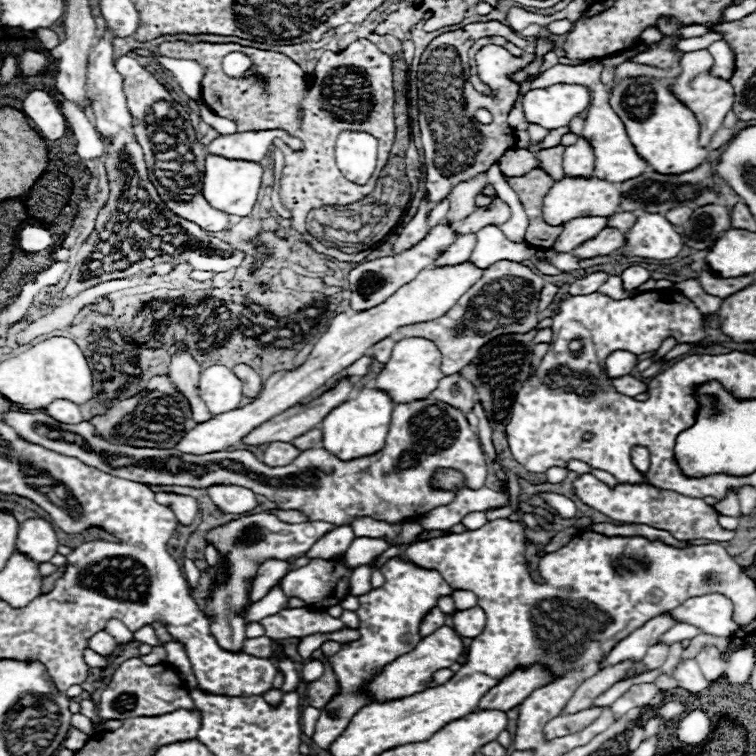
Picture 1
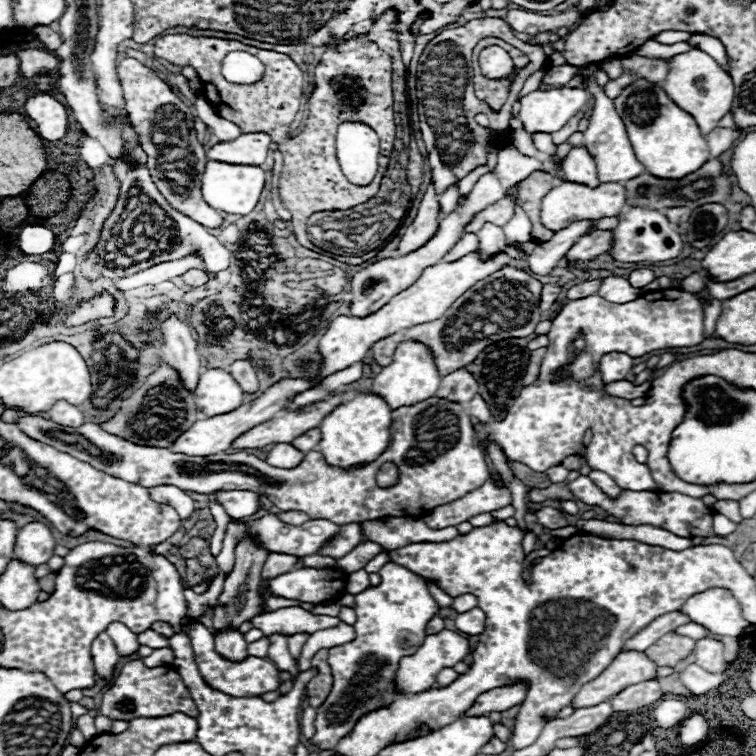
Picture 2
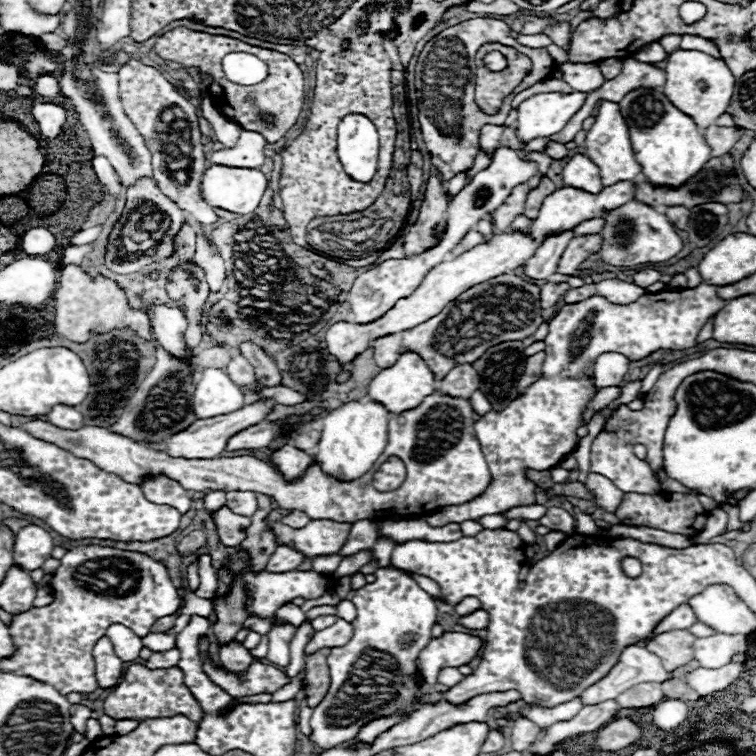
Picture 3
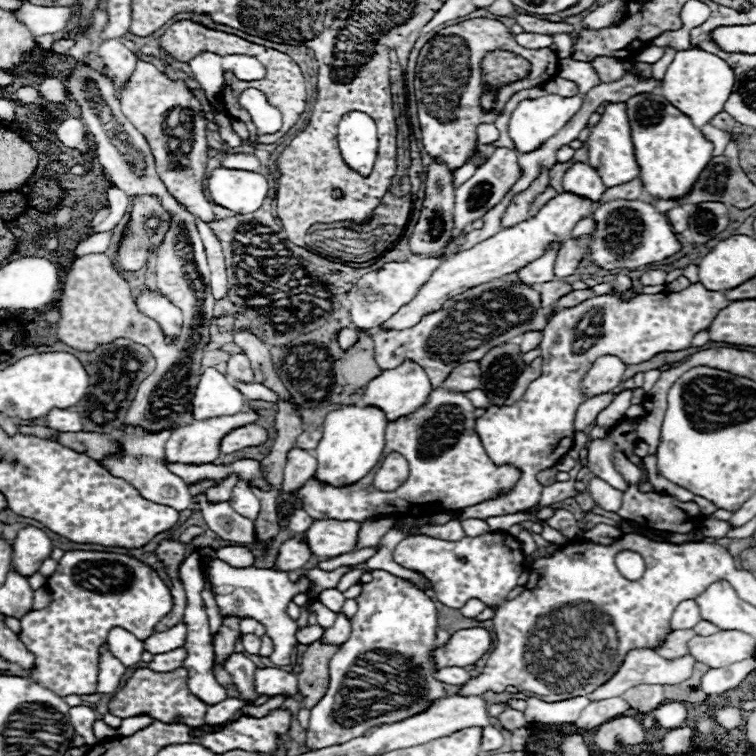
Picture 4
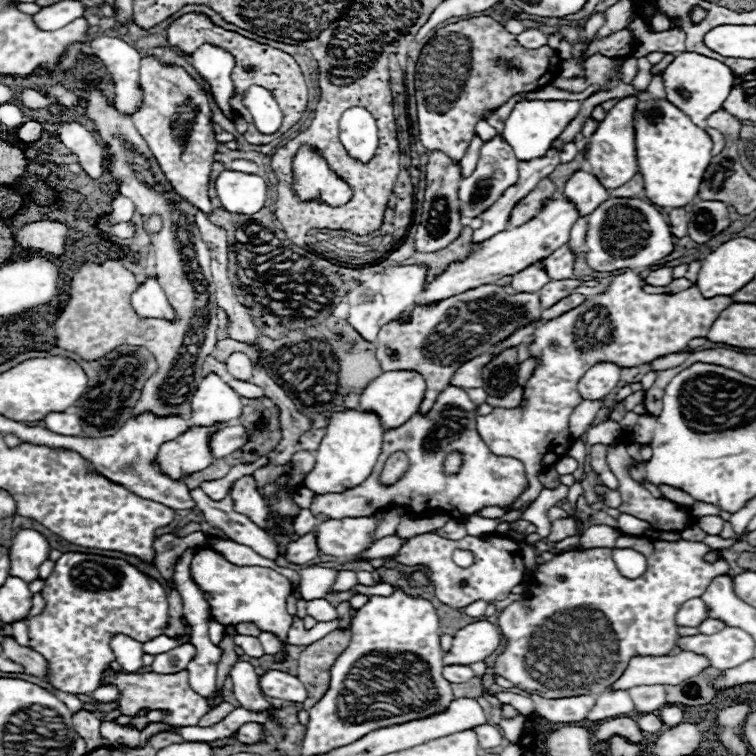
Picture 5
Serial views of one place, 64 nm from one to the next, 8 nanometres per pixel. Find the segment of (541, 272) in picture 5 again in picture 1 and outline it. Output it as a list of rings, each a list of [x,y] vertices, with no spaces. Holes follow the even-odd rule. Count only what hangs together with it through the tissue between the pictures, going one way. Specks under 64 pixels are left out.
[[[582,216],[582,218],[574,218],[570,220],[562,234],[558,236],[558,240],[554,242],[554,246],[550,250],[556,252],[572,252],[574,248],[578,248],[582,242],[594,238],[596,234],[602,232],[602,228],[608,226],[608,216]]]

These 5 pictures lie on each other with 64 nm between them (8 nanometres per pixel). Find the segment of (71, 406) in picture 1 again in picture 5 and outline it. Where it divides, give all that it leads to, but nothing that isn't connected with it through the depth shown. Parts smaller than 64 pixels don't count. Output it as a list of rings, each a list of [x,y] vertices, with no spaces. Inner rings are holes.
[[[52,412],[44,418],[44,424],[48,430],[62,434],[62,436],[80,436],[82,434],[82,424],[76,414],[68,412]]]

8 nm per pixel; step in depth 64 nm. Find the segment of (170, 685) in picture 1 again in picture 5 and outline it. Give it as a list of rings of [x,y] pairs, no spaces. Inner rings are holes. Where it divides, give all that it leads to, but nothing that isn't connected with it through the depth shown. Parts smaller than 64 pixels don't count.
[[[180,670],[176,674],[156,674],[156,672],[122,672],[118,676],[112,676],[112,684],[118,686],[120,698],[118,698],[118,710],[124,716],[134,716],[140,710],[164,710],[168,716],[162,720],[170,726],[196,726],[200,718],[208,712],[210,704],[206,698],[198,696],[190,684],[188,684],[188,672]]]

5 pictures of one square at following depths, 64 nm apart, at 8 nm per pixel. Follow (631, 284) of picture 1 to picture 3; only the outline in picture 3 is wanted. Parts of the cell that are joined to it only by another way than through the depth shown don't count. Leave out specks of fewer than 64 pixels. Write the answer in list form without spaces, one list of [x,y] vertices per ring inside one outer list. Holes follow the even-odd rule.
[[[650,268],[634,274],[634,284],[636,284],[636,286],[642,286],[642,288],[646,288],[646,286],[650,286],[650,284],[658,282],[658,280],[660,280],[660,272],[650,270]]]

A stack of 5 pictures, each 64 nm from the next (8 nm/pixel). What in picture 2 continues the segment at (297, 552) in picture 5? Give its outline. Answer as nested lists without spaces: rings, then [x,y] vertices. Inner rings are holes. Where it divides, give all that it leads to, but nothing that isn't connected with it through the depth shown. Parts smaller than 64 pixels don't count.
[[[270,554],[262,566],[262,582],[260,582],[260,594],[268,590],[268,580],[276,578],[278,574],[294,570],[298,558],[296,556],[286,556],[286,554]]]

